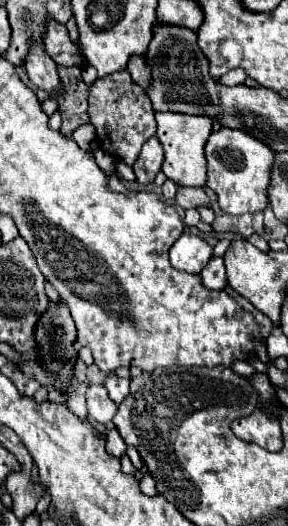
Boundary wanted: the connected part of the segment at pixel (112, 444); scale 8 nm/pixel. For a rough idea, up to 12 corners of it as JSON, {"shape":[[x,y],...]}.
{"shape":[[117,430],[105,434],[105,448],[111,456],[121,458],[127,444],[117,436]]}

